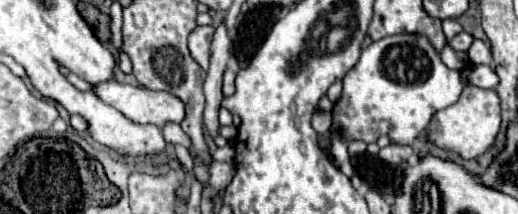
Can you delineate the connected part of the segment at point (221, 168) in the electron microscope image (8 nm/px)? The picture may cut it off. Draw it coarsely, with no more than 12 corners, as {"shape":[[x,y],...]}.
{"shape":[[213,161],[209,193],[217,195],[233,179],[233,163]]}

